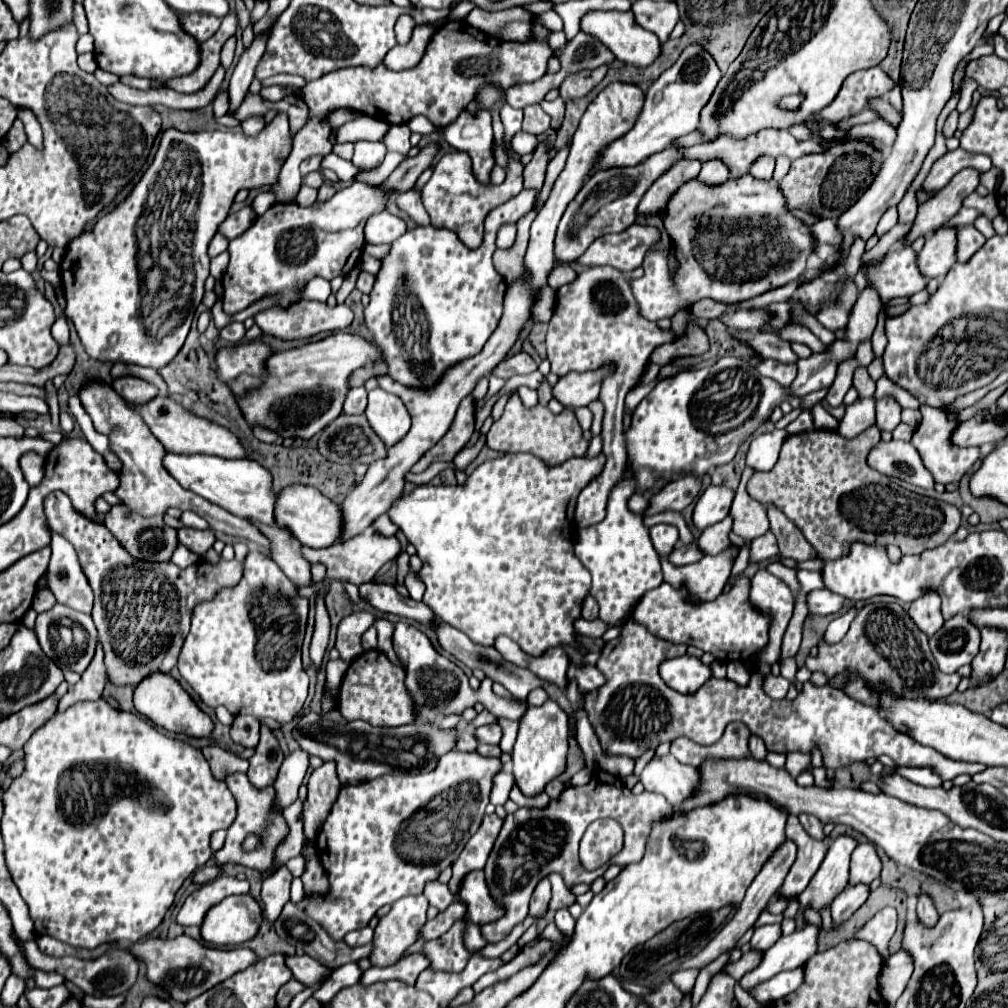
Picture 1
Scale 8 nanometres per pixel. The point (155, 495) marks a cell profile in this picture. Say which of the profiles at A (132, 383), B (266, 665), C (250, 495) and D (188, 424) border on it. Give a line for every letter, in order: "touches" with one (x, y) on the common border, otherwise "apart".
A: touches (119, 394)
B: touches (260, 548)
C: touches (195, 492)
D: touches (147, 426)

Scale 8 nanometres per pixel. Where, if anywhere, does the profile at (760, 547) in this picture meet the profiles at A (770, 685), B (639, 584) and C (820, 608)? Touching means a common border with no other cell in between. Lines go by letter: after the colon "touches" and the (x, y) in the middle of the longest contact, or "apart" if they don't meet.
A: apart
B: apart
C: apart

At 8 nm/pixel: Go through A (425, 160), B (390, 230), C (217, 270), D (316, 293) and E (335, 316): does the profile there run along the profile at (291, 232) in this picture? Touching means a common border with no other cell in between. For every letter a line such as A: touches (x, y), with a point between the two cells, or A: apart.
A: touches (385, 189)
B: touches (366, 222)
C: touches (226, 266)
D: touches (310, 280)
E: touches (287, 307)

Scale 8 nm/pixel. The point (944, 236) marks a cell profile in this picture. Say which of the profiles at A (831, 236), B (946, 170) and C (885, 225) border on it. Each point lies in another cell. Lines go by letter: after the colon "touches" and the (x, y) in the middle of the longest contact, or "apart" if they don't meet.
A: apart
B: apart
C: apart

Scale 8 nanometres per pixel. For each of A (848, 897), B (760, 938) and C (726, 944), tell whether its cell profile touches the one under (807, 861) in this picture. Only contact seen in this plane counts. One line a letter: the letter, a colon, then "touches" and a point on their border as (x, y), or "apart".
A: apart
B: apart
C: touches (792, 864)

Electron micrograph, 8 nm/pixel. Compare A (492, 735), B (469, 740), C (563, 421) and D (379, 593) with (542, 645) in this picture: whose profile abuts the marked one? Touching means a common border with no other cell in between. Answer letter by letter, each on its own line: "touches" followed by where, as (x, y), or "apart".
A: apart
B: apart
C: touches (542, 458)
D: touches (428, 607)

